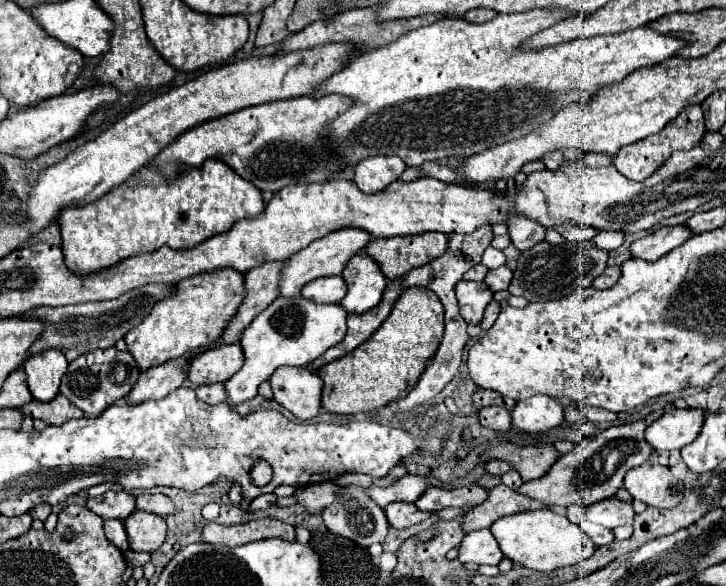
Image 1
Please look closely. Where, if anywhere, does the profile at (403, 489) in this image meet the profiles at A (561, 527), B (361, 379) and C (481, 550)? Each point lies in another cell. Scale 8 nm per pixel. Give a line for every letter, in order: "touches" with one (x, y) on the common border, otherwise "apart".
A: apart
B: apart
C: apart

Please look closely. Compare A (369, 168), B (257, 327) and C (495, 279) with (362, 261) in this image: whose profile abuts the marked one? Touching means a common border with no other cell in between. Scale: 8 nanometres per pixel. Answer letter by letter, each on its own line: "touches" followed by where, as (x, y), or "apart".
A: apart
B: touches (343, 308)
C: apart

